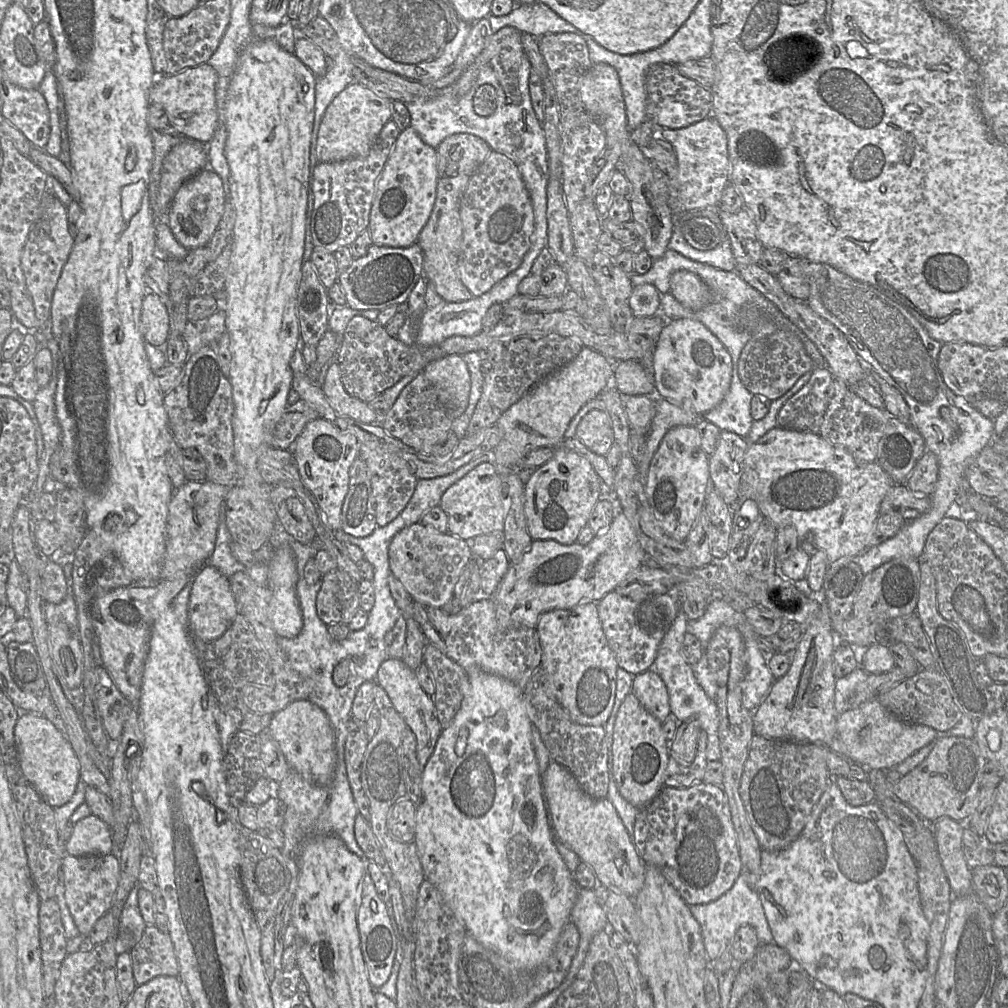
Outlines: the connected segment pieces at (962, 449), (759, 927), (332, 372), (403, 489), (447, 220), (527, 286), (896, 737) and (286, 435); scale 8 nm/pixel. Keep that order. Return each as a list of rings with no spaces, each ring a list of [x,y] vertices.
[[[802,258],[802,270],[810,283],[807,304],[824,320],[834,325],[848,340],[859,360],[869,363],[872,368],[891,386],[899,391],[906,402],[911,423],[925,441],[926,450],[934,453],[938,460],[938,480],[931,496],[930,509],[906,523],[896,535],[865,550],[858,557],[864,575],[896,558],[920,559],[929,533],[947,515],[955,511],[956,501],[965,485],[965,473],[978,454],[990,446],[994,438],[994,420],[984,416],[965,398],[954,394],[944,383],[938,369],[938,357],[942,343],[930,336],[923,324],[917,320],[899,301],[883,289],[862,283],[857,279],[825,263],[812,262]]]
[[[743,873],[721,897],[710,903],[689,905],[689,910],[700,926],[709,961],[717,959],[725,949],[730,948],[737,930],[744,925],[751,926],[755,930],[760,945],[774,942],[758,895],[748,883],[747,875]]]
[[[334,363],[326,373],[322,391],[331,408],[338,414],[367,425],[379,425],[376,412],[357,398],[350,396],[344,389],[339,366]]]
[[[359,445],[358,458],[363,460],[369,470],[372,493],[375,498],[376,522],[378,527],[391,523],[405,509],[417,483],[407,464],[391,453],[379,453],[365,445]]]
[[[468,133],[453,134],[437,148],[436,199],[428,222],[422,229],[418,244],[423,252],[423,276],[447,303],[464,302],[473,296],[458,277],[457,262],[462,242],[461,199],[469,179],[491,152],[481,138]]]
[[[557,263],[550,265],[540,275],[530,273],[518,286],[519,294],[528,296],[563,296],[567,290],[567,273]]]
[[[877,698],[838,715],[836,729],[837,738],[853,763],[866,769],[883,771],[895,768],[919,749],[934,743],[939,736],[928,726],[901,721],[882,706]]]
[[[302,400],[288,405],[275,427],[271,442],[268,444],[275,449],[293,453],[292,448],[295,441],[305,426],[318,418],[320,418],[318,412]]]

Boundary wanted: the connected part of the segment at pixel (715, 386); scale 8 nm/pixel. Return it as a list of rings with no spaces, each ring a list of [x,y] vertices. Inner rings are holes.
[[[694,318],[666,322],[654,348],[653,379],[657,398],[704,416],[722,402],[731,378],[729,352],[703,323]]]

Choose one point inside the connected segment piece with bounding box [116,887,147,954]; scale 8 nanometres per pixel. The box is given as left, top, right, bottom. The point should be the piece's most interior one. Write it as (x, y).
(131, 925)

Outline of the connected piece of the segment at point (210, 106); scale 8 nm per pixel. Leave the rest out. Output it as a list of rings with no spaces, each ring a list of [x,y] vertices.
[[[207,62],[158,79],[150,91],[150,103],[163,107],[169,123],[183,136],[207,144],[219,125],[215,89],[217,73]]]

